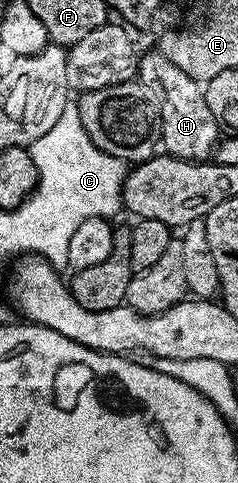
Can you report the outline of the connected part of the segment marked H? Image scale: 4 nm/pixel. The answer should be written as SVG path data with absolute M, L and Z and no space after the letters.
M153 50L140 57L139 80L153 93L161 110L161 139L164 151L180 160L205 162L212 157L217 146L219 129L215 114L207 107L204 87L193 80L179 66L167 62L160 50Z

